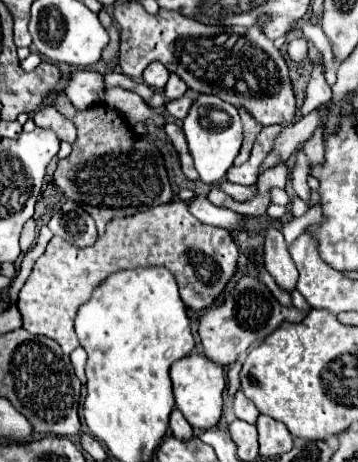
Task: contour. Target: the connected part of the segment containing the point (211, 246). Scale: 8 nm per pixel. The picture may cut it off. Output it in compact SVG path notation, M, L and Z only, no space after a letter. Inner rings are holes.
M174 199L170 203L164 203L160 207L136 213L132 217L124 217L124 219L112 219L106 223L106 229L102 235L98 235L96 243L92 247L74 247L68 241L54 237L46 249L46 253L36 261L28 281L24 283L20 295L18 295L18 311L22 313L22 321L24 321L24 329L32 335L44 335L54 339L62 351L66 355L70 355L80 343L76 339L74 333L74 317L78 307L92 295L92 291L96 289L98 283L102 283L108 275L122 271L122 269L136 269L136 267L150 267L150 265L160 265L166 267L168 271L172 271L172 275L178 281L180 287L180 297L184 301L186 307L200 311L206 309L208 305L214 303L214 299L222 293L222 289L226 287L226 283L230 281L230 277L236 271L236 261L238 261L238 247L232 241L230 233L222 227L212 227L212 225L204 225L198 219L194 219L194 215L190 215L188 211L188 203Z

